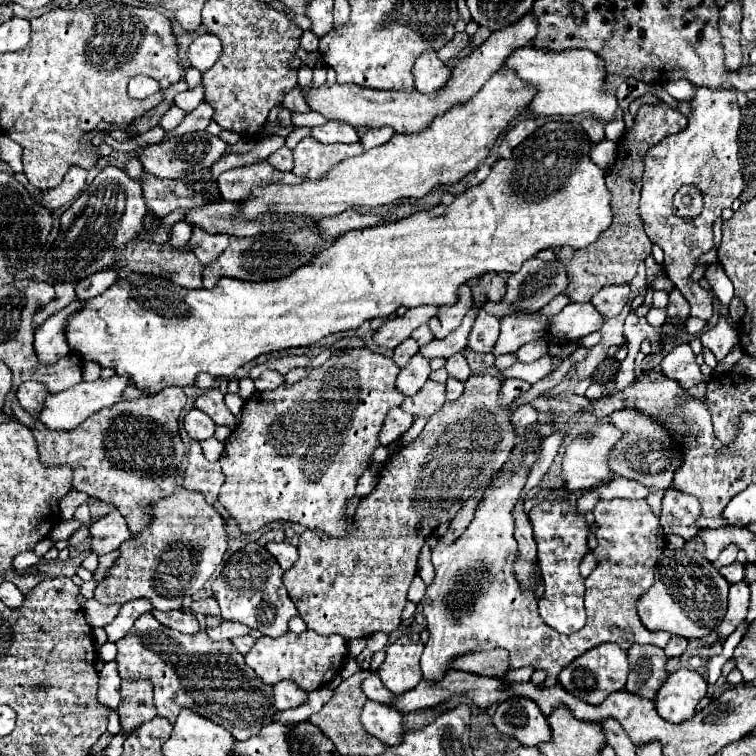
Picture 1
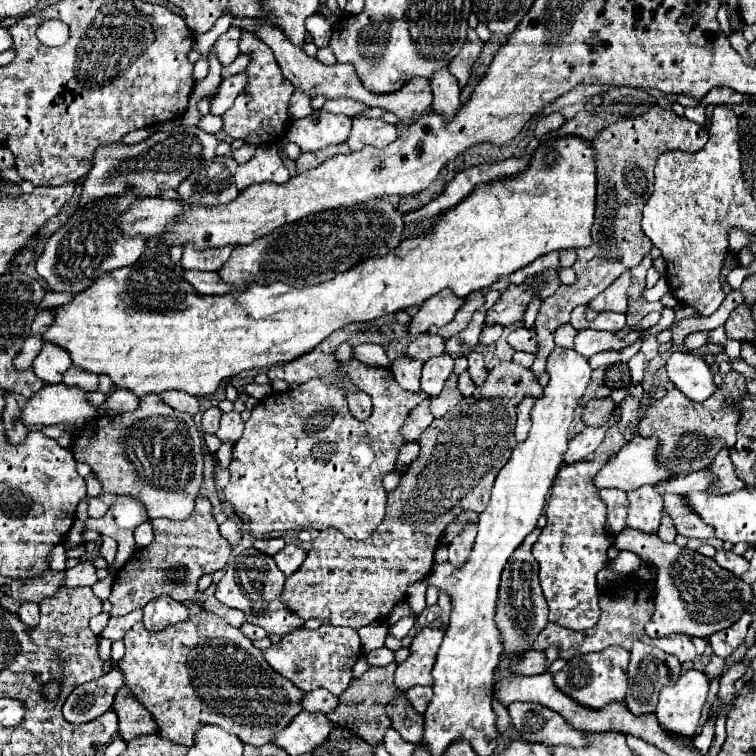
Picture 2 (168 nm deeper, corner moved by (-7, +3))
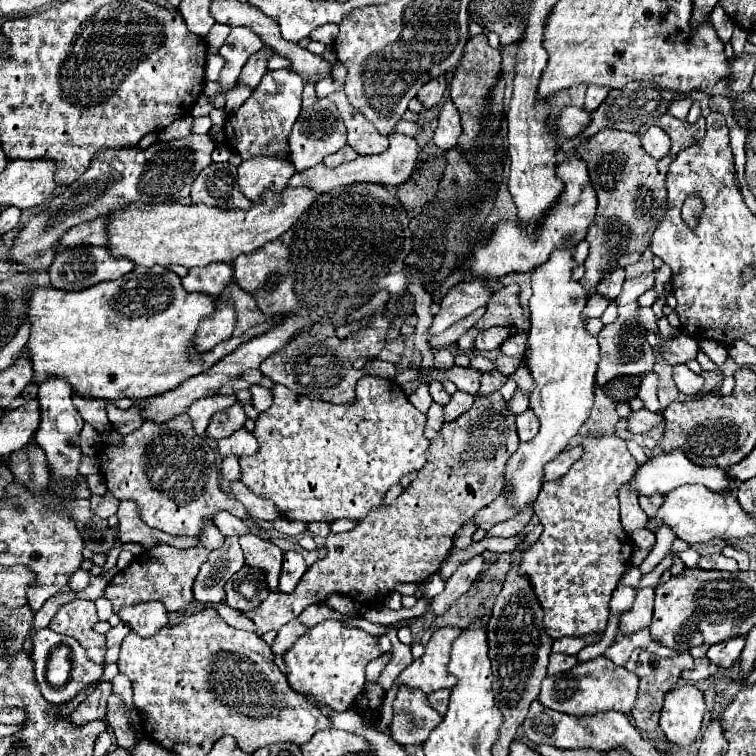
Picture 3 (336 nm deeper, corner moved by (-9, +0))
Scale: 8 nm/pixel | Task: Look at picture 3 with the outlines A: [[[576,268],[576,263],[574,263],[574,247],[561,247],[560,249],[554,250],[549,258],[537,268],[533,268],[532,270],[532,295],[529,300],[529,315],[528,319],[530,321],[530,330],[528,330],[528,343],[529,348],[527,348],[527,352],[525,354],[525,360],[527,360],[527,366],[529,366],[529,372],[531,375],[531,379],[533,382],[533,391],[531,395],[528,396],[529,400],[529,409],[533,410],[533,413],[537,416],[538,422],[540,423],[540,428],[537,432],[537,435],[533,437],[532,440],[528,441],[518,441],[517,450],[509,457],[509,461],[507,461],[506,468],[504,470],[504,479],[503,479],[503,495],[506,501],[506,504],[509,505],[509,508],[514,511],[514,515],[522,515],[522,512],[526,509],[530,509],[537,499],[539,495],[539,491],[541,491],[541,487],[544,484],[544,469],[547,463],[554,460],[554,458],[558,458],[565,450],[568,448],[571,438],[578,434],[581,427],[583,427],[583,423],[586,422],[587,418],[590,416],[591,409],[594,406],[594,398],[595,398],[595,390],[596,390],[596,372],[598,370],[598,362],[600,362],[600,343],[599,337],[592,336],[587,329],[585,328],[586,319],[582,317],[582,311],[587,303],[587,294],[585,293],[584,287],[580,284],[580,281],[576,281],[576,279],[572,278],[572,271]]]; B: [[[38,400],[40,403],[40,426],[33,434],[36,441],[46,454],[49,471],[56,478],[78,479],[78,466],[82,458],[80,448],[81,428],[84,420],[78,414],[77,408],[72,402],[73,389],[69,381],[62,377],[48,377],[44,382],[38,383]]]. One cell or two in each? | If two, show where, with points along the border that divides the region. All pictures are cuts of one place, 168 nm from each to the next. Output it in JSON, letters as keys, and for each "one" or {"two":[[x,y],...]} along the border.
{"A":"one","B":"one"}

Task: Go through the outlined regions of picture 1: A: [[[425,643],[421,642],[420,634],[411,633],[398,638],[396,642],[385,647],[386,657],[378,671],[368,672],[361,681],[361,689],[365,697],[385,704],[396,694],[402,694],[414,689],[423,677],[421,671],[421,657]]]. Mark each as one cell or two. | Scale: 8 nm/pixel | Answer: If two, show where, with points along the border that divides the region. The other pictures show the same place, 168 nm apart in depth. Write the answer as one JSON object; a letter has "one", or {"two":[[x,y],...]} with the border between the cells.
{"A":{"two":[[377,671],[376,673],[380,680],[394,694]]}}

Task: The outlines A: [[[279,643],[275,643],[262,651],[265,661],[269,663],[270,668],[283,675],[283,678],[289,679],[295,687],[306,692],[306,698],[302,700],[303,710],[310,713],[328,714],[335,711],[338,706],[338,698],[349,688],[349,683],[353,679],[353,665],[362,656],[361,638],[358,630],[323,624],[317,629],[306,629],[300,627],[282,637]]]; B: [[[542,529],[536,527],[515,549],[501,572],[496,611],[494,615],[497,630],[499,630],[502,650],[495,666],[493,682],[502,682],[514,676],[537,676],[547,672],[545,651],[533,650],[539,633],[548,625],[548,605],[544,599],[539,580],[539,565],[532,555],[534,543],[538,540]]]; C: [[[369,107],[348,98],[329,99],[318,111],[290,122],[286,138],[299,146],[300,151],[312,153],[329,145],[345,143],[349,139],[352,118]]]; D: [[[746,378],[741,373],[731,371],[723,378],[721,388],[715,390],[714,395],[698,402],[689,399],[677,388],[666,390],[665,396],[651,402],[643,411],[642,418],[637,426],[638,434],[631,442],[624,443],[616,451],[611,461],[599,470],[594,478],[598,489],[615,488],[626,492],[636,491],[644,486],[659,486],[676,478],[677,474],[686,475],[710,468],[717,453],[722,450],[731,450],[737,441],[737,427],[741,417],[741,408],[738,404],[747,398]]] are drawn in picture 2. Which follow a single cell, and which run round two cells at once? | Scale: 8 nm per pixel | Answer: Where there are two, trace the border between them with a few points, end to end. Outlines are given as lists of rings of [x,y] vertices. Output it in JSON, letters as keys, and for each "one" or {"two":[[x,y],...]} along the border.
{"A":{"two":[[306,692],[320,687],[338,697]]},"B":{"two":[[532,650],[527,650],[511,664],[511,667],[518,674]]},"C":{"two":[[318,111],[324,110],[336,114],[344,113],[351,119]]},"D":{"two":[[637,434],[655,437],[661,444],[657,457],[670,470],[677,473]]}}

